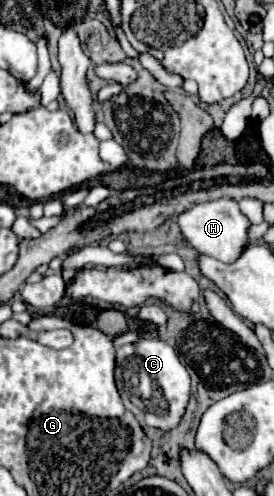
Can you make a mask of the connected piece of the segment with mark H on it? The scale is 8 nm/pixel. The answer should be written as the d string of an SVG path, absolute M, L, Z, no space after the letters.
M218 198L218 200L208 200L200 202L176 216L176 222L180 226L180 232L184 238L198 250L204 252L216 260L222 262L234 262L238 258L238 252L242 252L242 244L248 240L246 238L246 228L248 228L248 218L242 214L238 208L238 202L232 198Z

